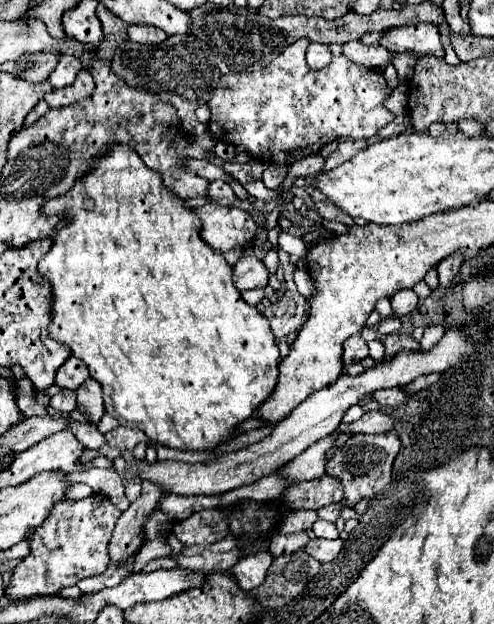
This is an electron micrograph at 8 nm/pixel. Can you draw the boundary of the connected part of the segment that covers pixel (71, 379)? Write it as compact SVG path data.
M71 355L71 357L59 367L57 377L55 377L55 383L57 383L59 387L63 387L63 389L75 391L87 377L89 377L87 365L85 365L81 359L77 359L75 355Z

